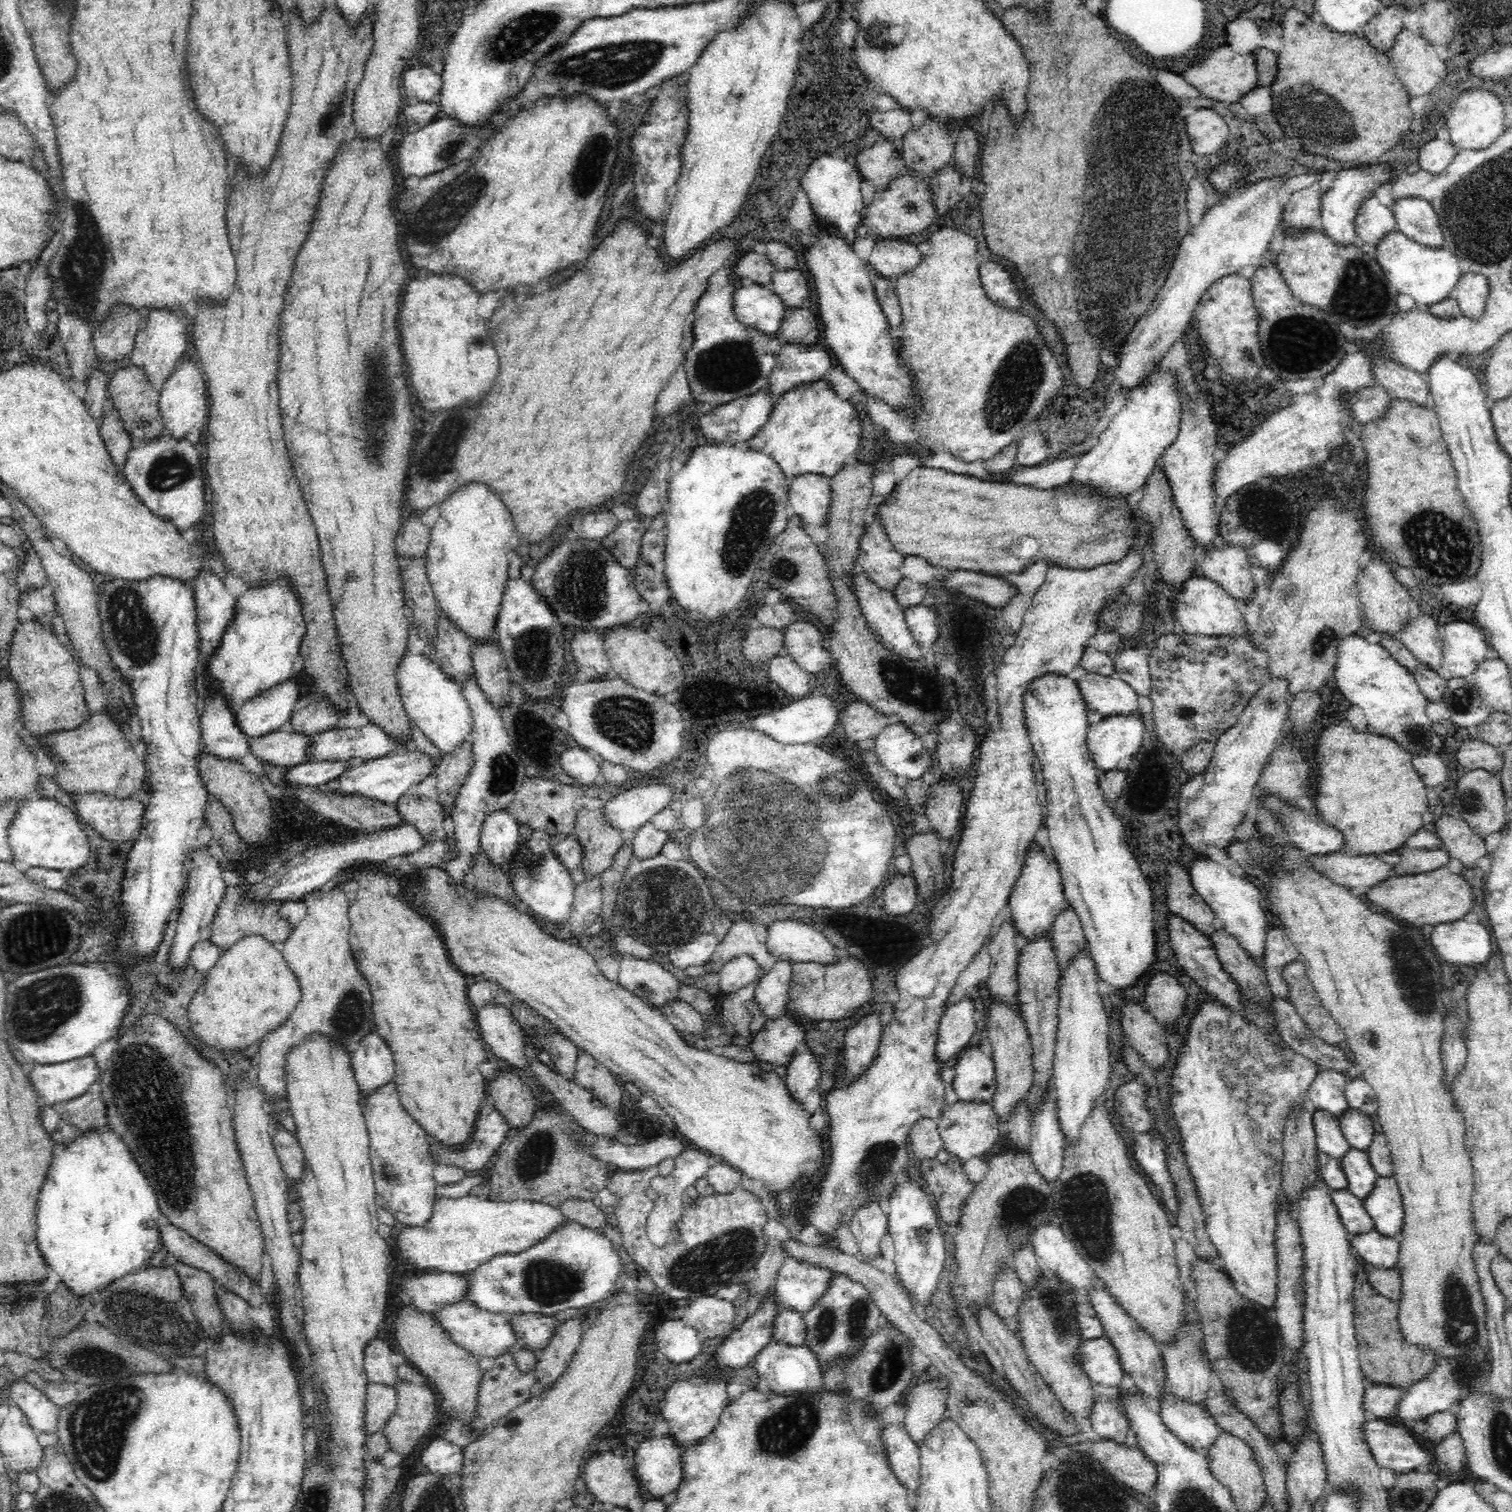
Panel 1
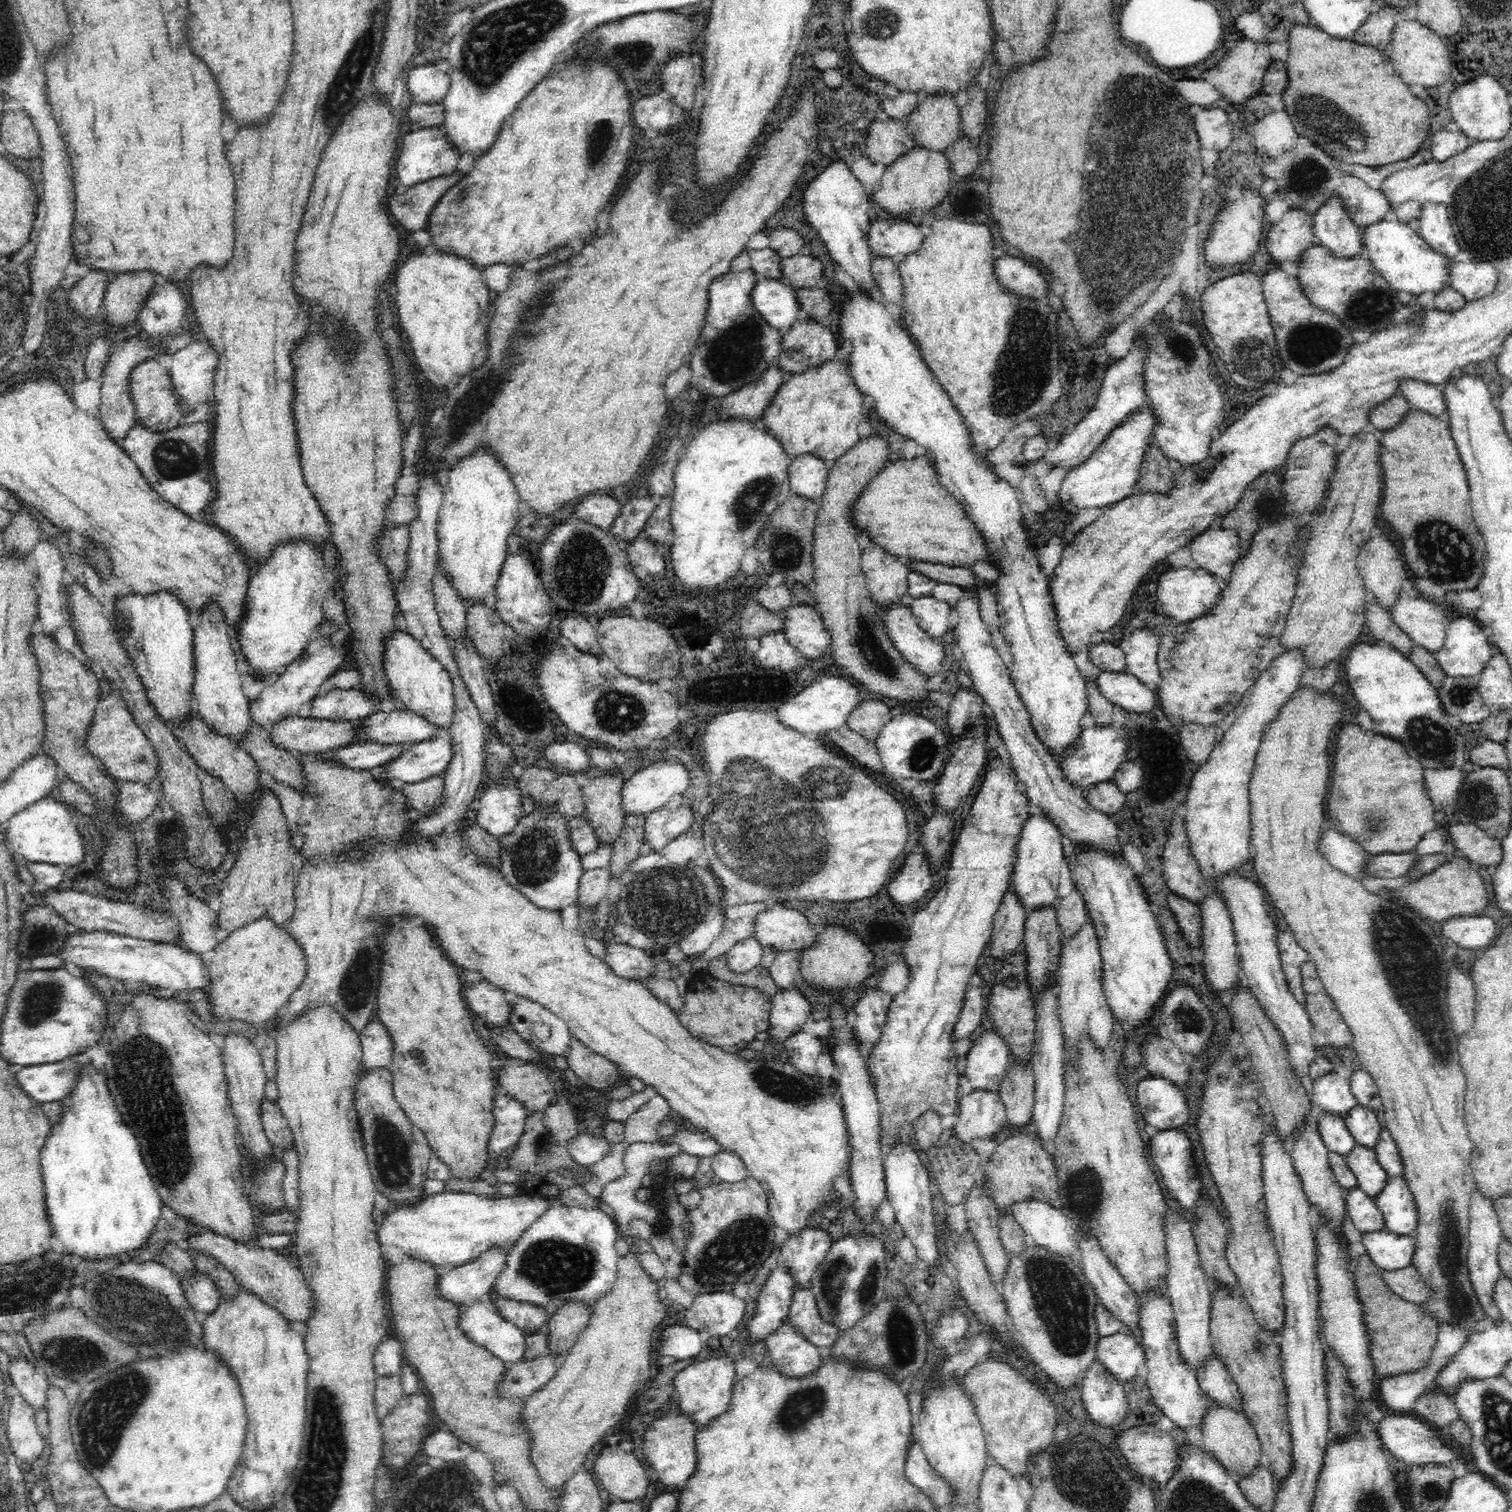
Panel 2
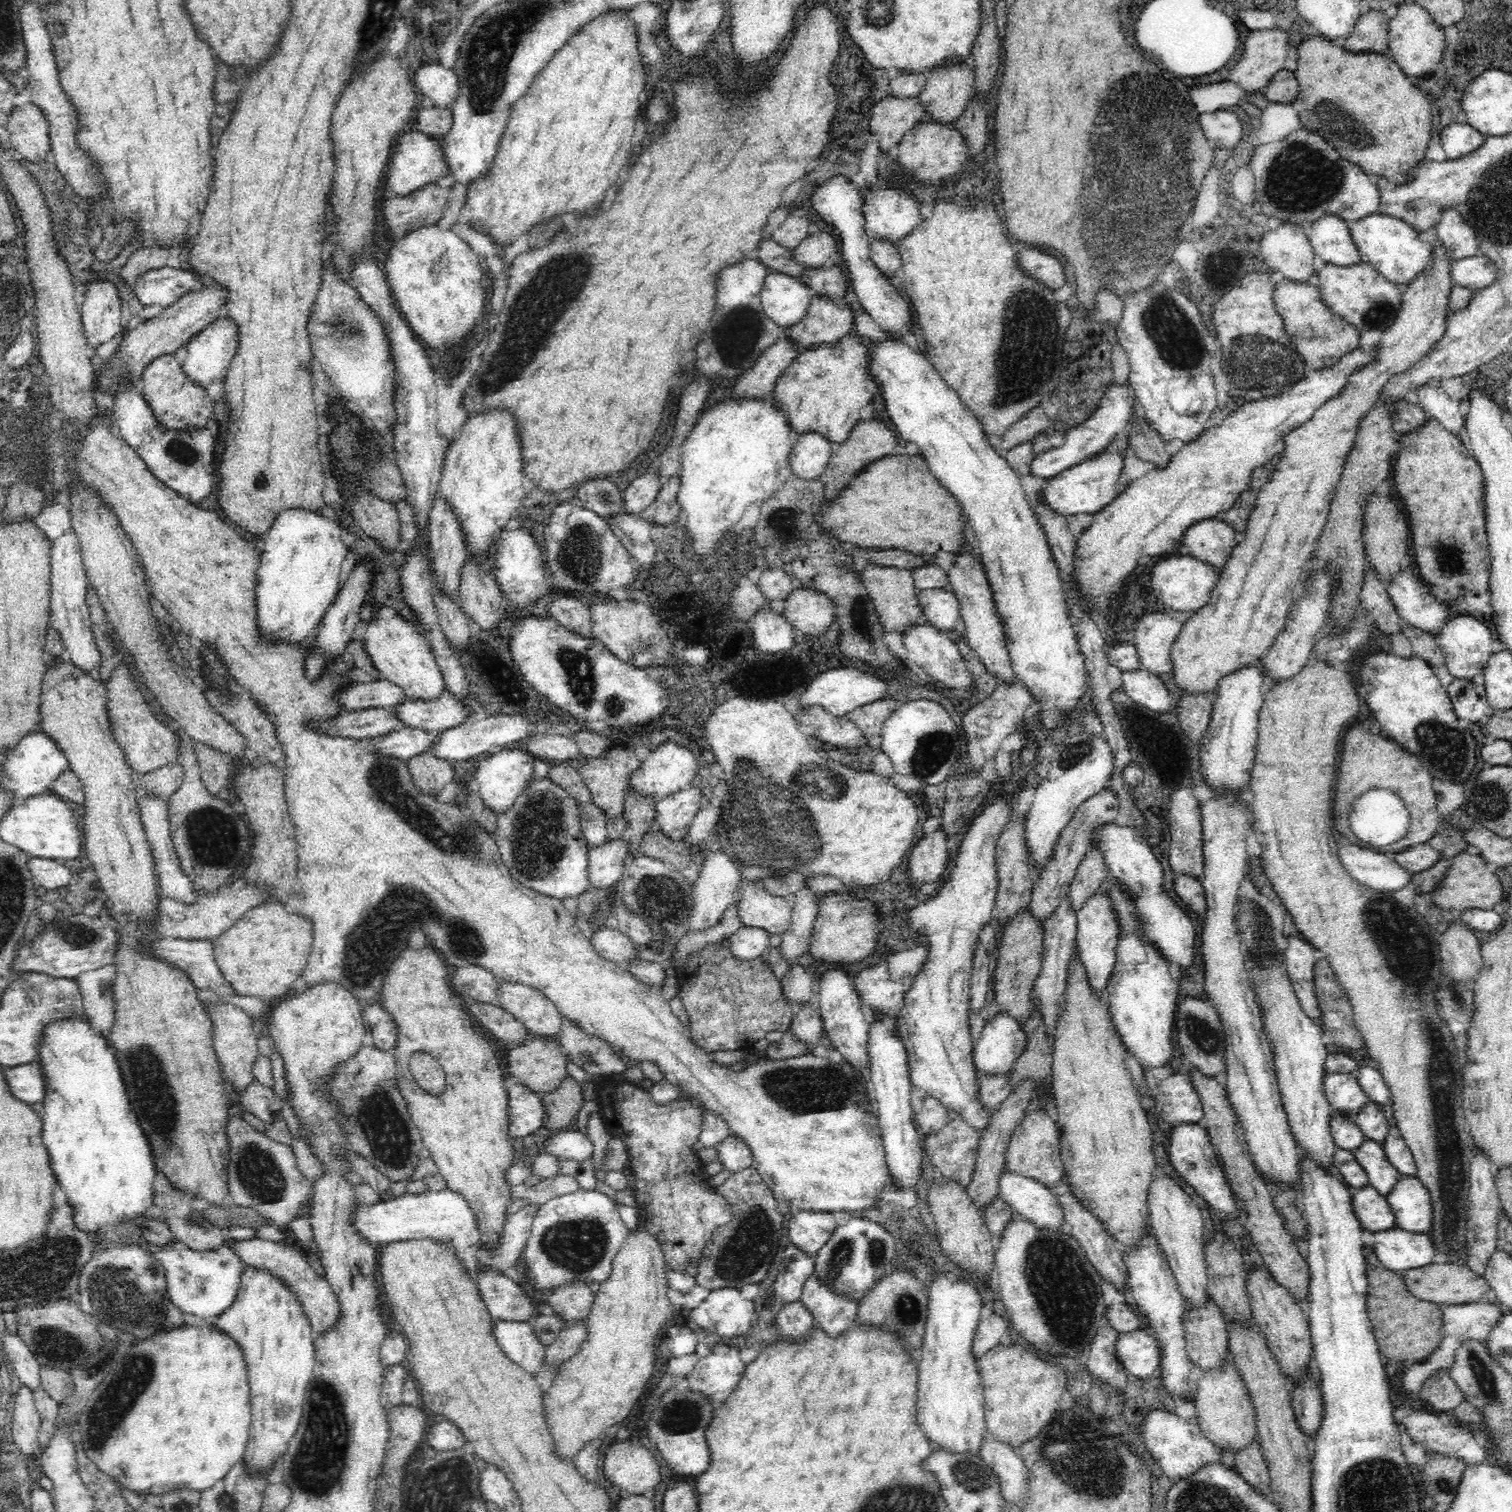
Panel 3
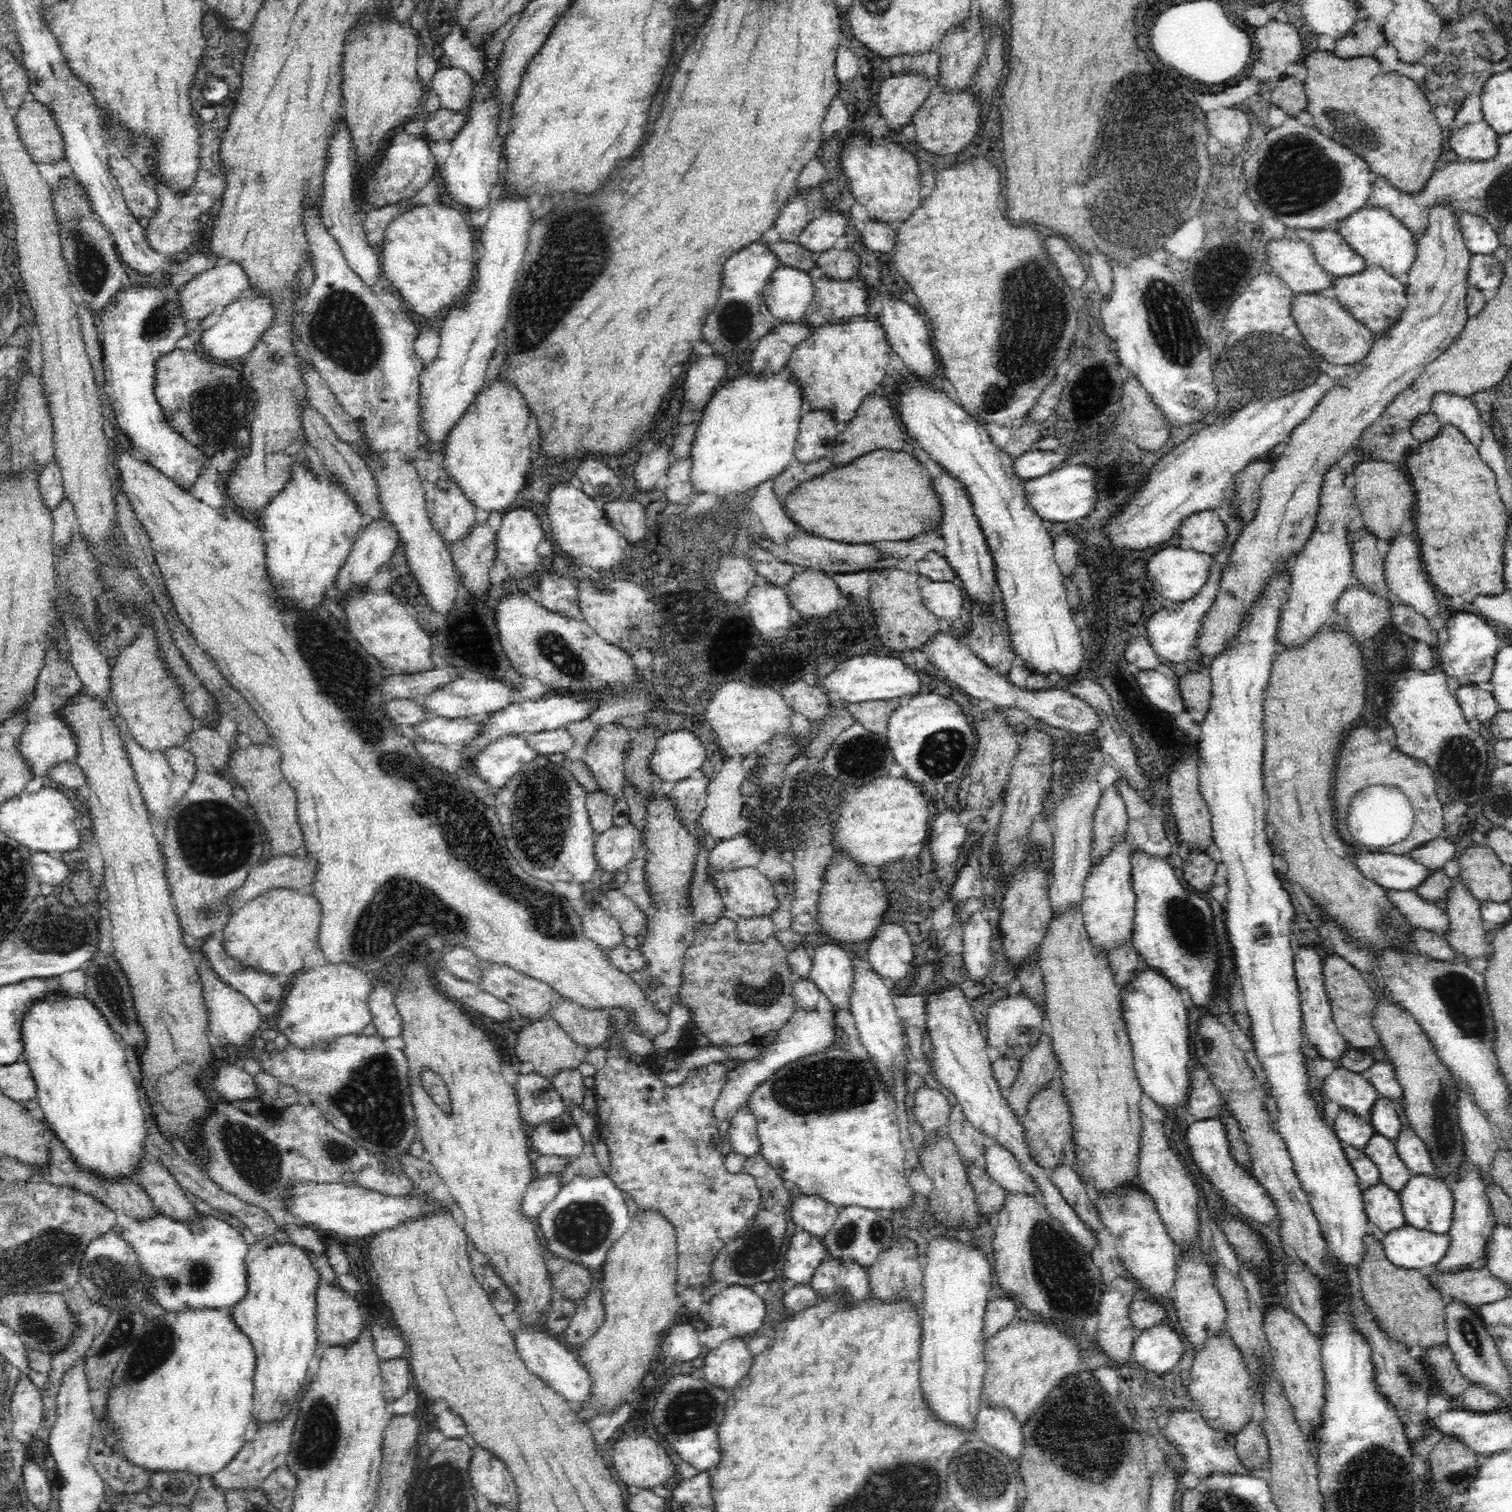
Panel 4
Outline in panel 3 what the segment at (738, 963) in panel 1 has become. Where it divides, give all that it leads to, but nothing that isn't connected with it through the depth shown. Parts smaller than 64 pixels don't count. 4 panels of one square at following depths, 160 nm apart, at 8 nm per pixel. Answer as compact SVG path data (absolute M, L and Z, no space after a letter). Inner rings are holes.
M742 926L729 937L734 955L742 959L751 959L758 955L764 955L769 947L771 934L764 928Z

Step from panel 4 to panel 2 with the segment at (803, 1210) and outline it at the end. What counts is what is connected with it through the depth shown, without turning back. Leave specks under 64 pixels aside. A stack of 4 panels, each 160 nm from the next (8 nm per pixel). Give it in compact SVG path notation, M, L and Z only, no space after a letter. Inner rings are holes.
M805 1226L782 1242L780 1256L798 1279L796 1289L801 1286L810 1287L814 1271L831 1244L832 1234L820 1226Z

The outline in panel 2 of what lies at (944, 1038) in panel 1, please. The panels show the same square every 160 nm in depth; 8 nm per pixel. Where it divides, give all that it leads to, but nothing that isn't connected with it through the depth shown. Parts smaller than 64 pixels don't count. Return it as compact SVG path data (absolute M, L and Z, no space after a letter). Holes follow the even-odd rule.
M980 969L972 973L969 978L969 984L965 994L964 1007L960 1019L954 1028L954 1039L960 1040L970 1036L982 1022L982 1018L986 1015L984 1009L984 982L980 976Z

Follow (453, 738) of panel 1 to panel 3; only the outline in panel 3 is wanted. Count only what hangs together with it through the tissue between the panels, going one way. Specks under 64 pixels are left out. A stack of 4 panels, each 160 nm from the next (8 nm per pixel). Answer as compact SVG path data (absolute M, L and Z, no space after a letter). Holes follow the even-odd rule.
M374 610L366 626L364 648L376 668L378 678L400 686L409 699L429 699L444 690L443 674L436 662L432 643L406 616L396 613L392 618L378 618Z

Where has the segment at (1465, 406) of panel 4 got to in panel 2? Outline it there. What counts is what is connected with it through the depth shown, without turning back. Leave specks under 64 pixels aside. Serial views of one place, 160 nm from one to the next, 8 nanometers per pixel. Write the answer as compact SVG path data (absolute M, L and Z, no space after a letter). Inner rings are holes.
M1406 380L1401 385L1401 395L1408 400L1412 411L1429 413L1438 418L1448 418L1449 411L1445 392L1438 390L1436 385L1416 380Z

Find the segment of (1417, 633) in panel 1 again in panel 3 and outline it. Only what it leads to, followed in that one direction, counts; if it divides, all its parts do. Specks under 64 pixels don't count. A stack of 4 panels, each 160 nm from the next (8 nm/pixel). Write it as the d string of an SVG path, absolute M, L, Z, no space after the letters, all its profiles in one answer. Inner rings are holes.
M1413 563L1400 567L1393 574L1387 591L1404 622L1436 636L1448 622L1448 613L1429 587Z

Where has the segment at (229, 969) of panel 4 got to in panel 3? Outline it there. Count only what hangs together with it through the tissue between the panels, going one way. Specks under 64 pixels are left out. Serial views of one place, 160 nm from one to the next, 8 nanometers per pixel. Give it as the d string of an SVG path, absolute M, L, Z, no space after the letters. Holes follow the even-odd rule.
M160 938L160 940L154 940L150 944L146 944L146 947L150 948L150 951L158 957L164 957L168 959L170 963L184 969L192 983L198 988L207 988L215 992L219 999L230 1002L238 1008L242 1008L246 1013L252 1016L260 1017L262 1012L266 1010L268 1006L267 1000L263 998L256 998L254 996L241 996L238 991L234 989L232 983L226 981L224 973L218 967L216 959L214 958L213 940L208 938L198 938L198 940L183 940L182 938Z

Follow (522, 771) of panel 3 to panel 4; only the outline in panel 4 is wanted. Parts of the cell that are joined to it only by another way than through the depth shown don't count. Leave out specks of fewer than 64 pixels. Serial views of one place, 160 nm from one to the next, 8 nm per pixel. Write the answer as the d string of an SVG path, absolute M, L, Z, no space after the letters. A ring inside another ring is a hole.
M504 733L482 748L476 770L493 788L503 785L521 766L537 755L522 733Z

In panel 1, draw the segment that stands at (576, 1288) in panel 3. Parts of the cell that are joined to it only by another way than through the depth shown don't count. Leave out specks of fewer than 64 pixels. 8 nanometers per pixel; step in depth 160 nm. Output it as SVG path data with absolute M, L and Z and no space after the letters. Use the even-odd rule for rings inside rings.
M568 1318L564 1322L557 1322L554 1334L548 1340L546 1348L535 1350L538 1356L535 1367L539 1381L537 1391L554 1384L562 1376L576 1348L581 1344L583 1331L584 1326L578 1318Z

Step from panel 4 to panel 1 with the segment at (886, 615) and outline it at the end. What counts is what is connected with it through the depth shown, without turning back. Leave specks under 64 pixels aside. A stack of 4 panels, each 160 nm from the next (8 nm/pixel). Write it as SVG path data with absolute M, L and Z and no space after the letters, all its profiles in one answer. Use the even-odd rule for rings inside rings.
M875 515L872 524L860 540L857 564L872 584L888 593L898 586L904 555L896 552L887 540L882 523Z

